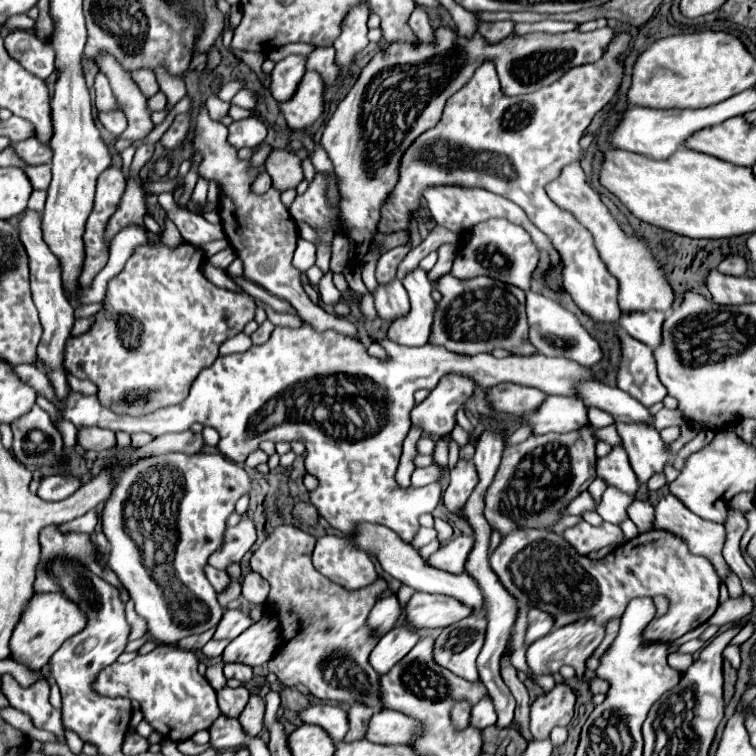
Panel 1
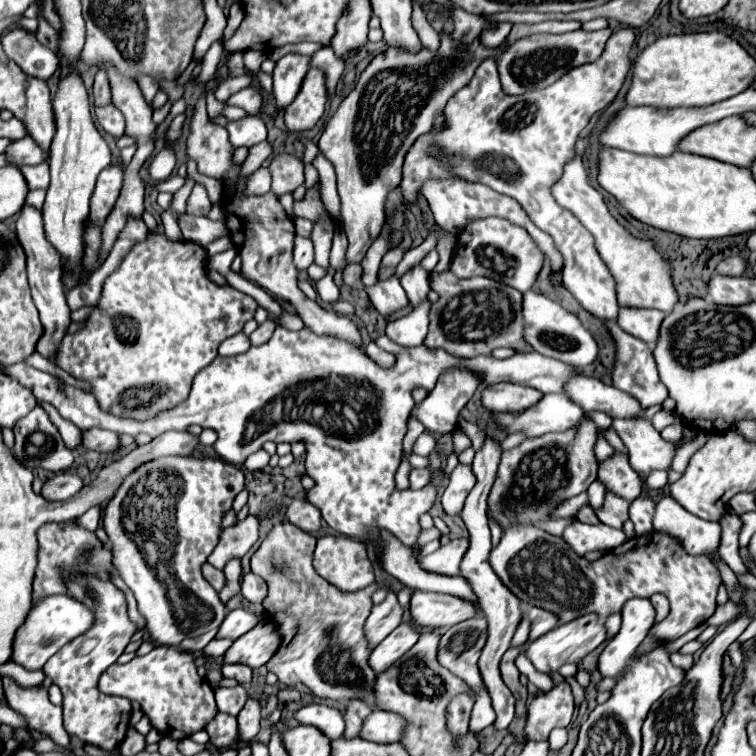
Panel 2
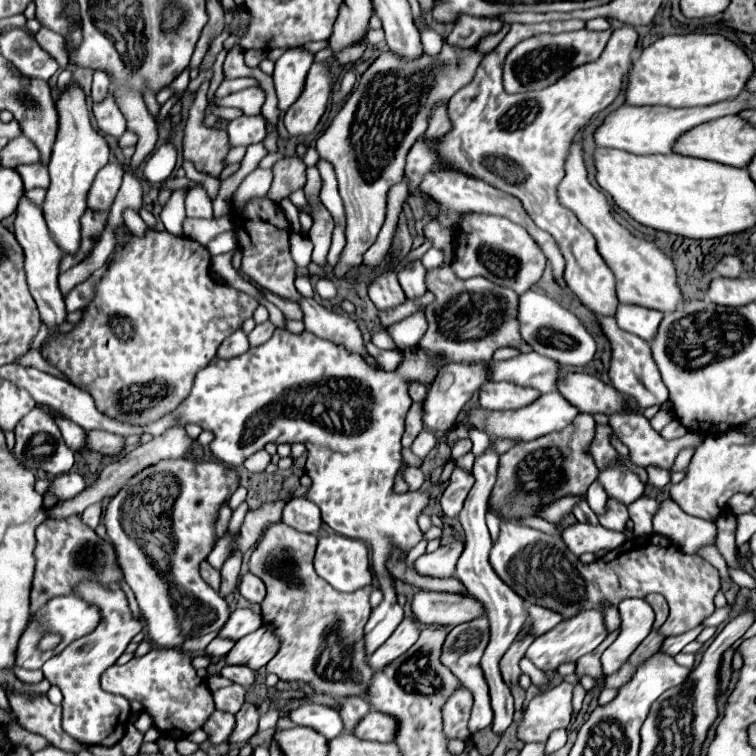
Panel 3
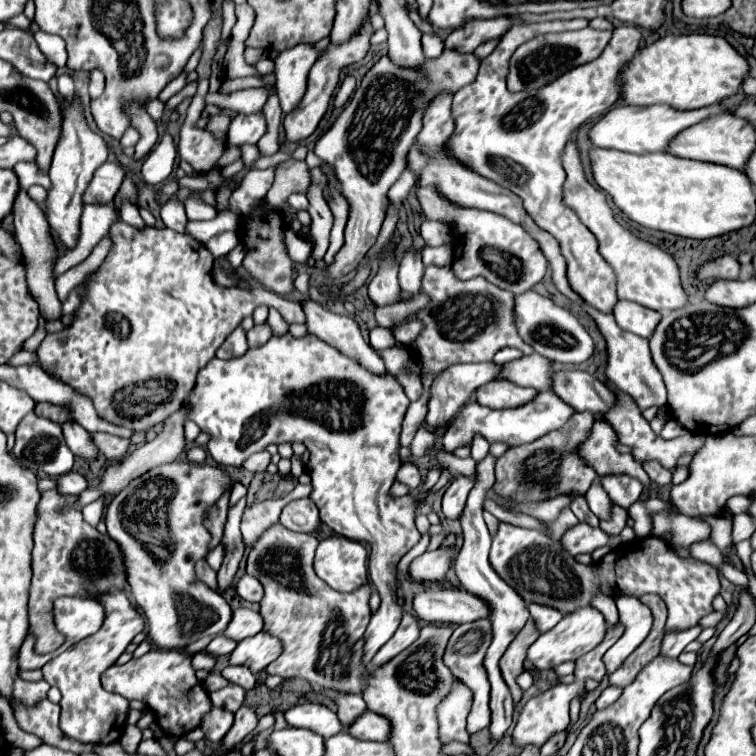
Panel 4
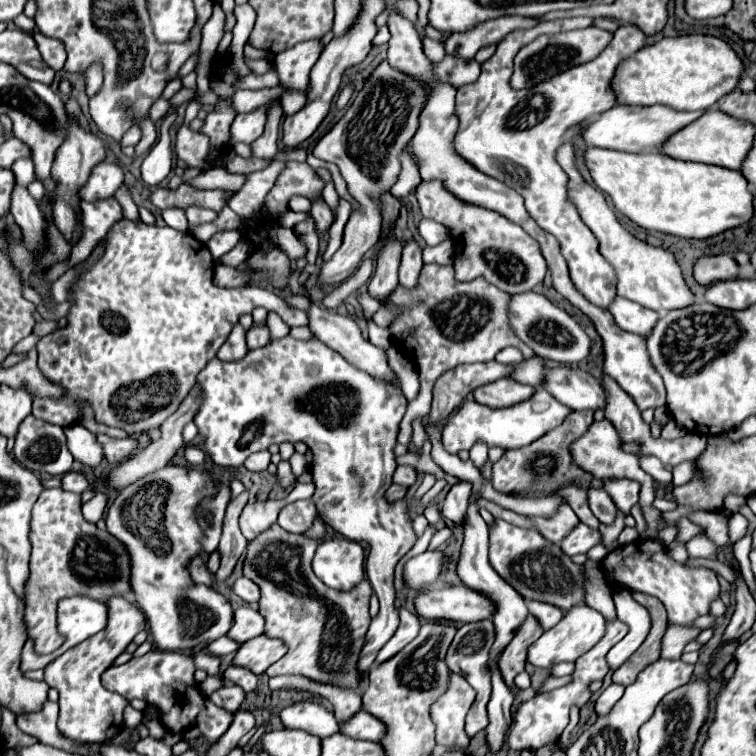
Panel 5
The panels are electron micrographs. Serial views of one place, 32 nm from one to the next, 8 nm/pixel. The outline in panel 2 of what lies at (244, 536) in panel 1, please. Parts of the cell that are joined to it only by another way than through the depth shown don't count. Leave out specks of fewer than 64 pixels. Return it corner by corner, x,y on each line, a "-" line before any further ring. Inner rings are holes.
248,514
244,522
240,522
234,528
226,528
220,534
220,542
214,548
214,552
208,556
208,562
222,570
228,560
242,558
258,540
260,530
260,518
256,514

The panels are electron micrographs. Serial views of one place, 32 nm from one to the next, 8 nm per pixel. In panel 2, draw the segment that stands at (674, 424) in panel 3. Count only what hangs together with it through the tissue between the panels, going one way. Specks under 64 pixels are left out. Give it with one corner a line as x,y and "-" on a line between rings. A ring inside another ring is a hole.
670,424
670,426
668,426
668,428
664,428
660,434
662,434
662,438
664,438
664,440
676,442
676,440
680,440
680,438
682,438
682,434
684,434
684,424

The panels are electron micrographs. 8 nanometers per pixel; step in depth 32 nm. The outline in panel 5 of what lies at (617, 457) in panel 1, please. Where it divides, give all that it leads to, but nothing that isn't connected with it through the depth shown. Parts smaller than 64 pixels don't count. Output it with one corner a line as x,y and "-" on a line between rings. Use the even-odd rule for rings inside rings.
608,480
608,482
604,482
604,488
616,502
618,510
628,516
632,506
638,502
640,484
632,482
632,480

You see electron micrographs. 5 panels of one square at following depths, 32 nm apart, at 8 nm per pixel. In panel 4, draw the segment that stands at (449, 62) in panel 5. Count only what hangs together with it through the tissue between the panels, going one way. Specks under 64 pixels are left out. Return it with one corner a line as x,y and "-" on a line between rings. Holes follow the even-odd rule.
444,50
438,60
428,60
422,70
400,68
384,56
364,76
360,88
356,88
332,128
316,142
314,154
336,166
338,178
344,184
344,196
350,204
344,246
334,256
334,262
326,266
326,278
340,280
354,272
364,254
376,244
386,214
386,194
404,170
404,158
420,132
424,108
442,90
456,92
460,86
476,80
478,66
480,62
474,54
460,54
456,50

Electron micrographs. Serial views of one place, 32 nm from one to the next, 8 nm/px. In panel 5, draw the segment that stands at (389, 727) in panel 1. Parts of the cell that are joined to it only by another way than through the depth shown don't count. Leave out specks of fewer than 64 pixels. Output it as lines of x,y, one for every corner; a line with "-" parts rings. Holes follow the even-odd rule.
362,710
356,712
356,716
352,716
348,722
338,722
338,724
340,724
340,732
344,732
350,738
376,742
384,736
384,724
380,724
380,720
376,720
374,716

